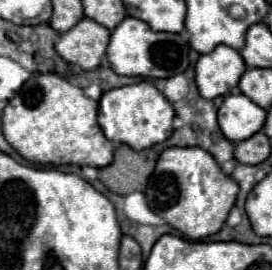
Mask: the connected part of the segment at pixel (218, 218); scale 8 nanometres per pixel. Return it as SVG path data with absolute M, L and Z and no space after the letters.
M201 147L165 149L157 159L157 167L145 189L149 207L189 239L205 239L215 235L227 221L237 193L239 185L225 175L213 155Z

